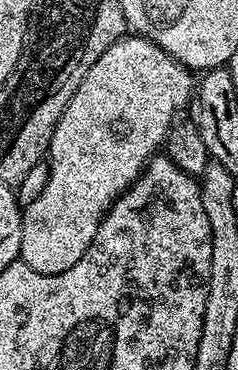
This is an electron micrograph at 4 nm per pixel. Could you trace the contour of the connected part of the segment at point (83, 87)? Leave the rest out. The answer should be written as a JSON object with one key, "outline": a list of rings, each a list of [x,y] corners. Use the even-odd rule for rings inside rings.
{"outline":[[[124,35],[88,68],[86,78],[82,78],[78,90],[74,90],[74,98],[70,98],[66,110],[62,110],[62,118],[58,118],[48,143],[46,186],[42,186],[42,194],[22,212],[20,259],[26,267],[47,276],[62,274],[62,270],[70,270],[70,266],[86,254],[100,219],[112,203],[132,187],[148,161],[165,147],[168,131],[177,119],[176,111],[187,104],[189,107],[193,96],[194,76],[190,69],[144,36]]]}

